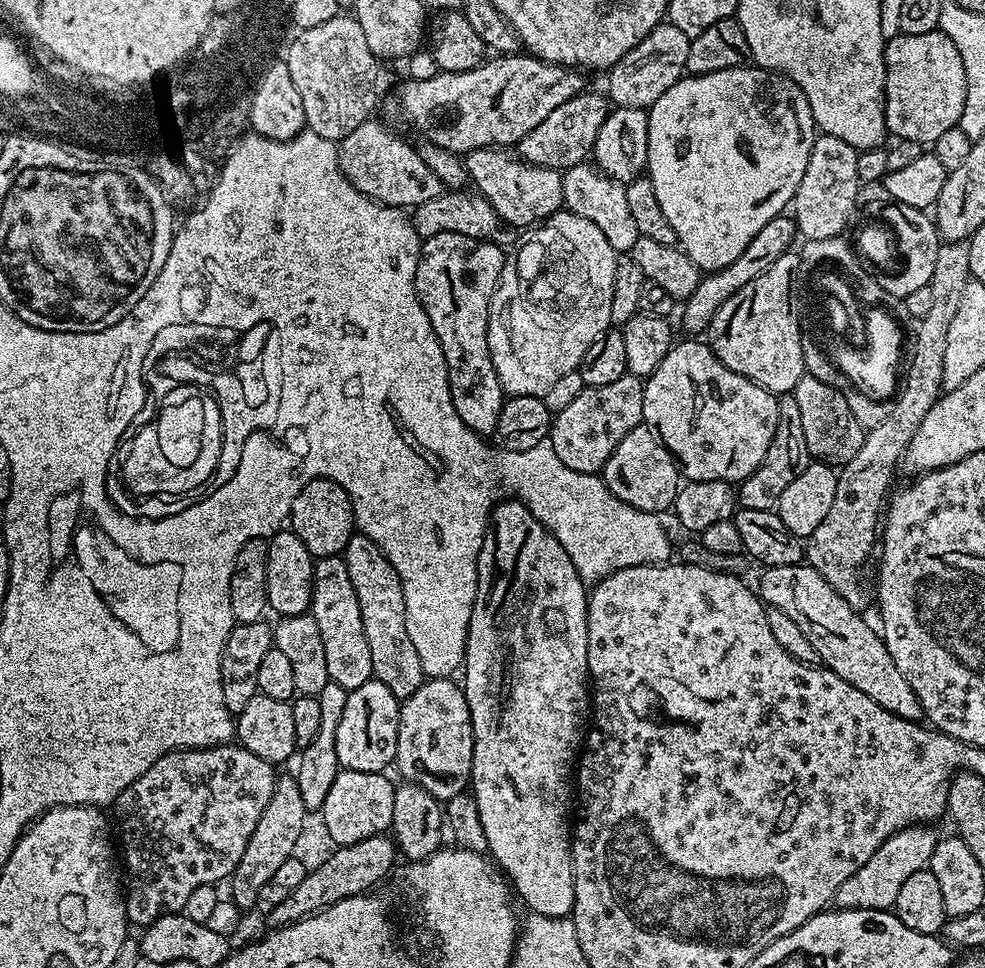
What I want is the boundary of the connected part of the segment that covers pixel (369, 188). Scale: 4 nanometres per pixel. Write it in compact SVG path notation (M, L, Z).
M369 118L362 126L350 130L350 134L339 141L336 157L342 174L359 195L369 196L378 204L387 204L392 210L411 210L422 202L430 202L430 198L442 191L438 174L422 162L419 151L379 124L376 118Z

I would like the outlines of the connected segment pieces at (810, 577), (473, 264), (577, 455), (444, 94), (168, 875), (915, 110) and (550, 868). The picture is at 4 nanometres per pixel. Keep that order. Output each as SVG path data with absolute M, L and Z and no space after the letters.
M799 562L765 567L762 572L758 587L760 599L765 605L782 610L786 618L794 618L794 622L798 622L798 630L810 638L810 646L814 646L823 667L850 682L854 690L862 690L866 698L874 698L878 706L904 720L919 721L924 716L918 694L914 694L902 670L894 666L894 658L890 658L890 650L886 650L883 635L875 627L872 629L863 620L864 616L849 606L818 570L807 562Z
M434 234L420 245L416 271L420 305L430 318L430 326L448 363L454 410L458 410L458 418L462 418L470 430L481 434L495 433L498 414L506 399L488 349L488 307L494 290L500 286L506 259L506 252L492 243L496 242L475 240L466 234Z
M631 374L618 378L618 382L606 382L606 386L585 386L566 410L555 413L550 433L554 454L558 454L570 470L599 473L614 454L618 442L622 442L630 430L641 427L643 397L644 380Z
M500 54L491 60L485 59L476 68L465 72L437 71L430 78L405 79L400 88L400 108L408 119L408 124L427 143L442 146L457 154L467 154L476 148L494 148L497 146L516 146L538 122L570 98L585 91L585 73L574 68L565 68L563 64L548 64L531 54Z
M229 742L217 744L215 748L167 752L146 770L146 774L126 786L114 805L114 824L120 827L118 844L126 873L124 909L128 911L129 925L151 926L159 916L183 913L186 898L190 898L198 886L227 881L236 871L254 834L254 826L258 826L258 818L262 818L262 812L274 794L277 779L278 772L273 764L258 758L258 754L250 754L250 750L241 748L239 743Z
M942 31L927 32L926 34L910 34L905 36L897 34L885 43L884 61L886 62L886 82L884 83L884 113L886 114L886 126L888 132L893 137L909 140L910 142L918 142L925 146L935 145L938 138L942 138L942 134L946 134L946 130L957 127L962 118L962 106L966 102L966 70L962 66L962 54L958 54L958 46L954 46L954 42L950 42L950 38Z
M509 498L492 509L490 523L484 534L484 541L478 554L476 567L476 601L470 614L468 641L464 647L464 663L462 665L462 687L464 697L470 706L472 719L472 778L470 781L471 795L476 798L476 809L482 822L484 837L488 843L487 851L491 859L498 865L499 871L510 881L515 895L524 899L529 913L537 916L571 917L574 906L574 878L572 877L572 838L570 831L570 812L568 807L574 804L574 769L582 745L586 740L586 729L590 724L590 688L588 675L588 592L586 581L578 574L574 562L570 562L570 554L562 550L550 533L534 518L534 514L521 500Z

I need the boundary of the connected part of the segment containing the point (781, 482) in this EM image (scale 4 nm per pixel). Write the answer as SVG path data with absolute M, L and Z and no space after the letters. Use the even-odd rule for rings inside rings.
M784 394L779 397L780 421L774 430L774 438L770 442L770 450L766 450L766 458L753 470L752 473L739 481L738 504L740 508L750 510L773 511L782 498L782 490L802 474L802 470L810 463L808 447L806 446L806 434L802 434L802 414L798 414L798 402L795 395Z

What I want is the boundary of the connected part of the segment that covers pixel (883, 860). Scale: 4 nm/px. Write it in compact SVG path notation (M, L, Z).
M928 826L904 828L900 832L895 832L886 842L882 842L882 846L878 846L878 850L874 850L870 862L863 864L853 876L846 878L846 882L842 882L842 886L838 886L834 901L835 907L857 908L858 910L891 909L898 898L898 890L902 890L902 882L906 882L906 878L910 878L910 874L923 872L928 868L928 859L932 857L932 851L938 839L937 833L932 833L932 830Z

